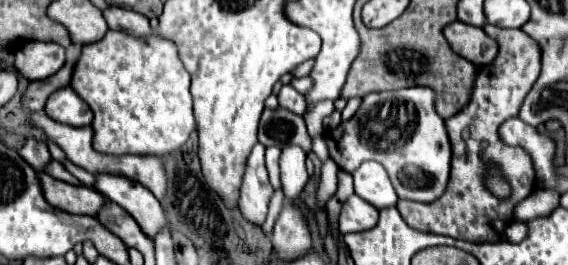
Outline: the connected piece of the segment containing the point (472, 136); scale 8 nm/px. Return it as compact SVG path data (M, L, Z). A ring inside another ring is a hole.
M486 24L484 32L496 40L498 54L492 64L484 66L484 76L482 68L478 68L476 84L468 104L456 116L446 120L448 138L452 140L452 172L448 188L444 190L444 196L440 196L440 200L434 200L430 204L398 200L396 208L408 226L422 232L442 234L468 242L504 242L504 228L508 222L512 222L512 210L520 200L532 194L536 172L532 156L528 156L524 148L508 146L500 140L498 126L504 120L518 116L522 100L540 74L542 50L538 42L522 30L504 30ZM490 162L498 164L512 184L512 196L508 200L498 200L484 188L484 172L486 164Z

